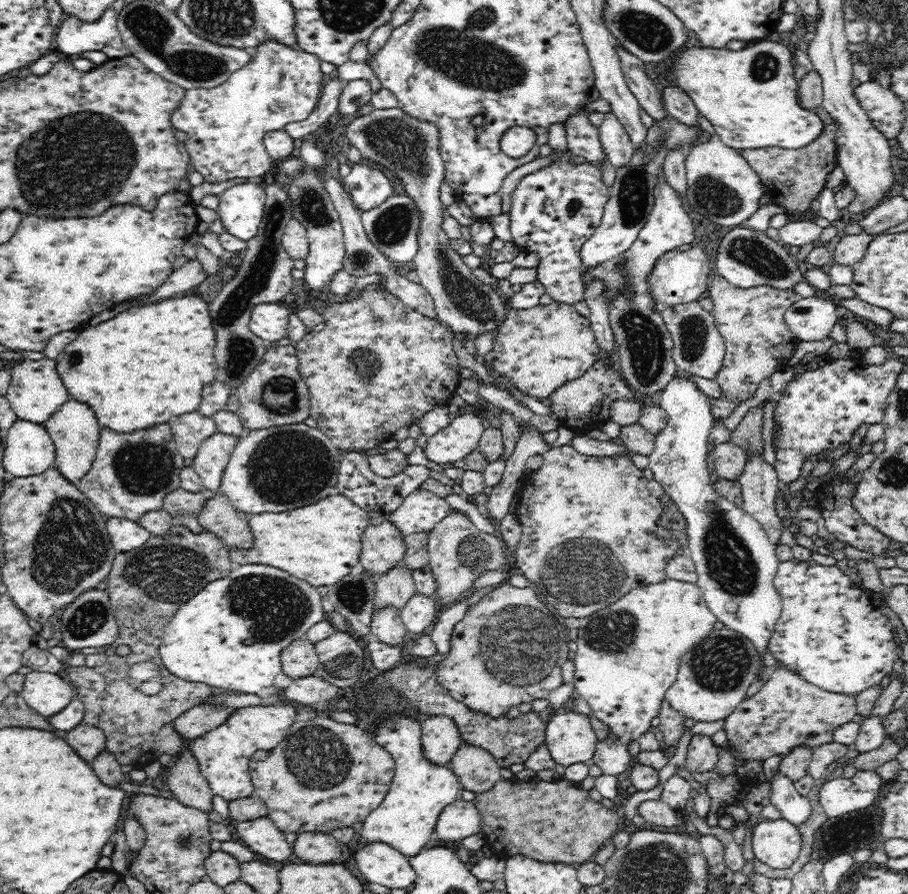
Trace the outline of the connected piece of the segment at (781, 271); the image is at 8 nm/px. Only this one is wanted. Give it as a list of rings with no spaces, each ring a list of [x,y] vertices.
[[[732,227],[718,245],[715,265],[718,275],[722,275],[730,284],[740,288],[758,287],[764,284],[784,290],[804,280],[796,259],[782,247],[780,242],[768,237],[764,230]]]

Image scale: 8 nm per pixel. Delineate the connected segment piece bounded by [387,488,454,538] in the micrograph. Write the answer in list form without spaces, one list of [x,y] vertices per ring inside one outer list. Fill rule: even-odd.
[[[418,488],[410,492],[402,504],[387,515],[387,520],[406,538],[409,534],[429,533],[452,512],[452,507],[444,498]]]

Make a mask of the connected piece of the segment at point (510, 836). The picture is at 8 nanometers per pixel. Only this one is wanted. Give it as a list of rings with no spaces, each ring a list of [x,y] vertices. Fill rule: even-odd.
[[[502,778],[490,791],[475,794],[473,803],[482,815],[481,832],[485,834],[490,848],[502,852],[504,856],[524,855],[545,863],[580,866],[606,846],[620,826],[620,814],[616,808],[603,806],[602,801],[592,799],[587,790],[574,786],[572,781],[564,778],[553,781],[534,779],[526,782]]]

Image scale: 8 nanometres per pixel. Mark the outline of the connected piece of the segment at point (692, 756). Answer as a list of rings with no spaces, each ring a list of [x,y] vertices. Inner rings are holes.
[[[694,735],[689,744],[684,765],[692,774],[710,772],[718,762],[718,753],[719,747],[712,742],[710,737]]]

